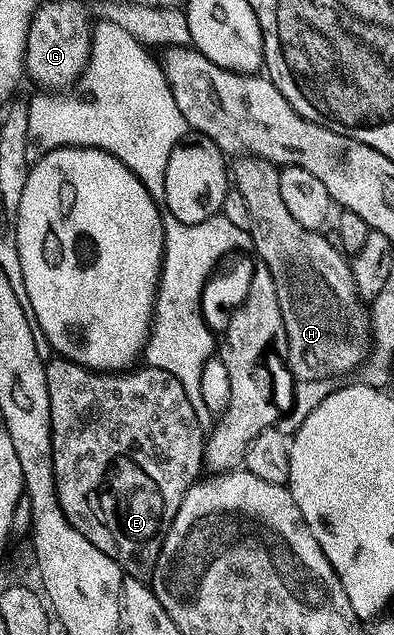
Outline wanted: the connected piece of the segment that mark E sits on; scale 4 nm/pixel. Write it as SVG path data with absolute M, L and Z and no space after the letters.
M53 357L46 364L53 473L61 509L73 529L81 537L89 537L121 569L138 579L150 580L173 517L177 517L185 493L205 467L205 431L199 428L196 404L187 396L185 385L165 369L139 365L118 373L92 373L62 357Z

